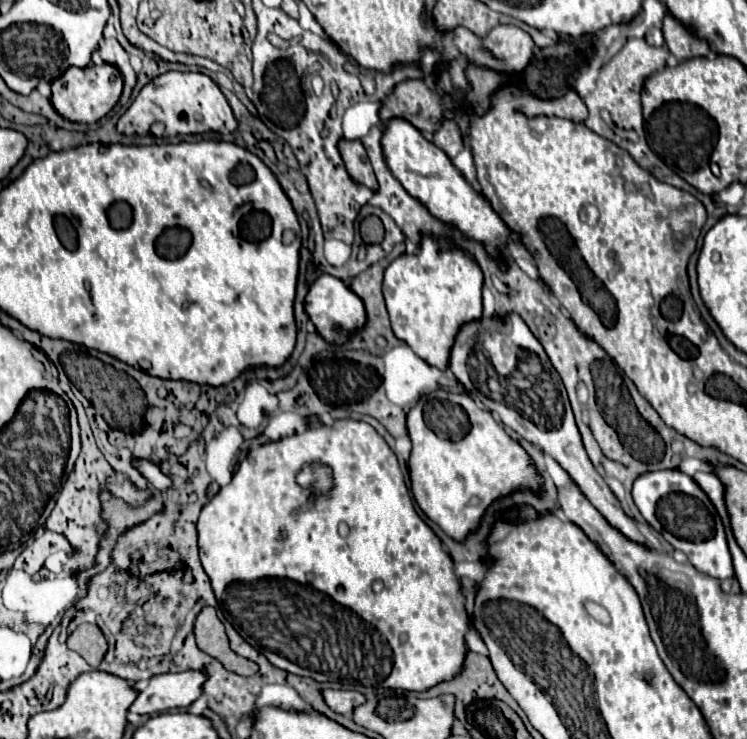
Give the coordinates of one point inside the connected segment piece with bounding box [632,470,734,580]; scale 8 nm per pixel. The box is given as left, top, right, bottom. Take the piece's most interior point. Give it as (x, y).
(671, 502)

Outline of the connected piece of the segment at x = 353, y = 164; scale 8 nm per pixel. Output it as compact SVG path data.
M340 140L338 150L340 150L340 156L342 156L344 164L346 164L348 174L350 174L356 182L364 184L366 188L376 190L376 188L378 188L378 182L376 182L376 176L374 176L372 166L370 166L370 162L368 162L368 158L366 158L366 148L364 148L364 144L362 144L360 140L352 140L352 142Z

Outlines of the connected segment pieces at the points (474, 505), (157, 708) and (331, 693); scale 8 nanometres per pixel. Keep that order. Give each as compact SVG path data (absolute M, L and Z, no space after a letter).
M446 392L444 402L458 404L464 416L460 412L458 418L446 418L448 414L442 414L440 434L426 424L422 402L408 412L408 434L412 438L410 482L420 510L450 538L462 542L480 528L494 500L526 490L542 494L544 478L528 452L506 435L490 412L480 410L470 396Z
M204 670L168 672L154 676L144 690L140 690L130 712L156 714L172 708L188 708L204 692L208 674Z
M322 690L322 694L330 710L342 716L352 716L354 708L366 702L366 696L356 690Z

